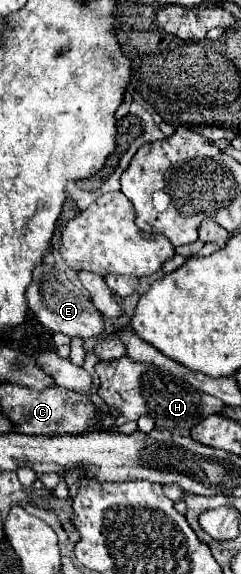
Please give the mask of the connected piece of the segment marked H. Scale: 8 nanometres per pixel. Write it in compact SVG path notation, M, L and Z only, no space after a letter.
M123 356L119 360L109 360L109 362L99 362L95 366L101 386L99 386L99 396L109 408L119 408L121 414L115 418L115 426L121 426L129 420L139 420L141 416L151 416L157 424L157 428L179 432L183 436L191 434L191 428L211 416L211 414L221 414L225 404L205 392L199 392L191 388L187 382L179 380L177 376L171 376L169 372L159 370L155 364L149 362L135 362L129 356Z

